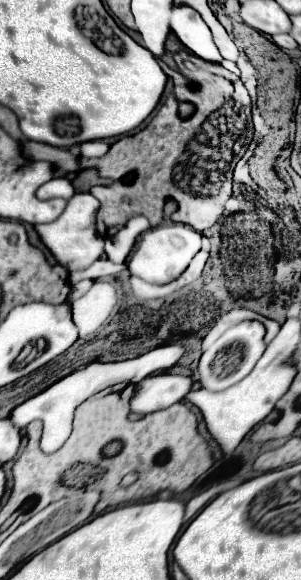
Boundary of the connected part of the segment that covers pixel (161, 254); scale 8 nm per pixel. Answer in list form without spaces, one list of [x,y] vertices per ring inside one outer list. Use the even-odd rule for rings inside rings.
[[[160,224],[156,228],[146,230],[134,246],[132,258],[128,260],[130,276],[152,284],[168,284],[170,280],[176,280],[188,268],[192,256],[200,250],[200,238],[200,232],[186,224]]]

